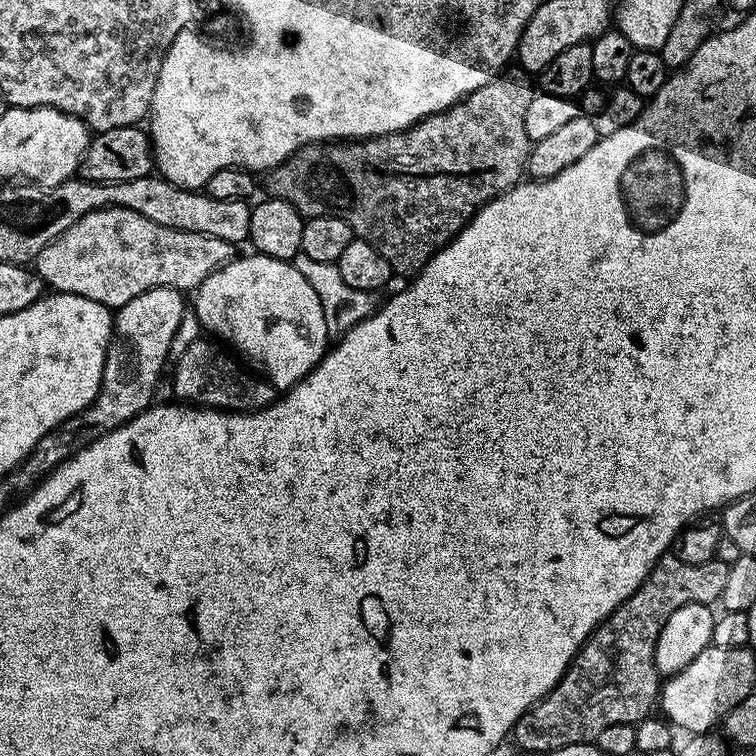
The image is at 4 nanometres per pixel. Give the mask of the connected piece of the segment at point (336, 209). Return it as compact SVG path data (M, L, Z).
M528 74L508 75L495 76L453 108L427 116L404 132L299 148L286 162L267 173L267 195L290 202L305 218L342 218L355 239L370 242L390 262L397 277L411 278L424 269L438 249L446 247L468 225L482 205L515 188L525 175L534 143L526 134L526 110L534 95L534 80Z

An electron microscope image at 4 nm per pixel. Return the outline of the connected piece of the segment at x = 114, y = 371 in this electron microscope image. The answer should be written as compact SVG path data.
M155 288L130 298L122 307L115 309L112 321L112 340L104 359L100 385L104 386L104 400L116 404L116 396L124 396L132 408L143 412L148 406L144 396L154 396L156 379L168 360L168 351L180 332L184 320L185 293L179 288Z

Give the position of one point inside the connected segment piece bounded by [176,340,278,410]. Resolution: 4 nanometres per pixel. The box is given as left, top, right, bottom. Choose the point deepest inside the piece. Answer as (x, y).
(202, 373)

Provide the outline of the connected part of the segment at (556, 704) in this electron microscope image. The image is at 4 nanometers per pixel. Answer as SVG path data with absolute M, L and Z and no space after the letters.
M665 554L650 570L650 574L642 582L642 586L638 586L638 590L634 590L634 594L630 594L630 598L626 598L626 602L622 602L622 606L618 606L611 612L606 619L600 623L597 628L588 636L588 641L584 643L576 652L576 656L572 659L572 664L564 672L564 677L556 684L555 688L551 688L547 694L536 703L526 714L522 714L522 718L518 718L514 729L514 740L524 752L540 752L546 754L550 750L562 750L566 746L574 746L575 744L591 744L598 738L598 734L602 734L602 730L608 729L610 726L618 726L619 724L637 725L647 716L653 715L654 709L657 707L660 690L662 687L662 675L655 666L655 646L658 642L662 628L669 621L670 616L674 614L679 607L686 606L687 603L704 603L707 605L715 605L720 599L722 589L726 583L726 570L728 564L721 560L707 560L701 564L691 564L690 562L682 562L675 554Z

